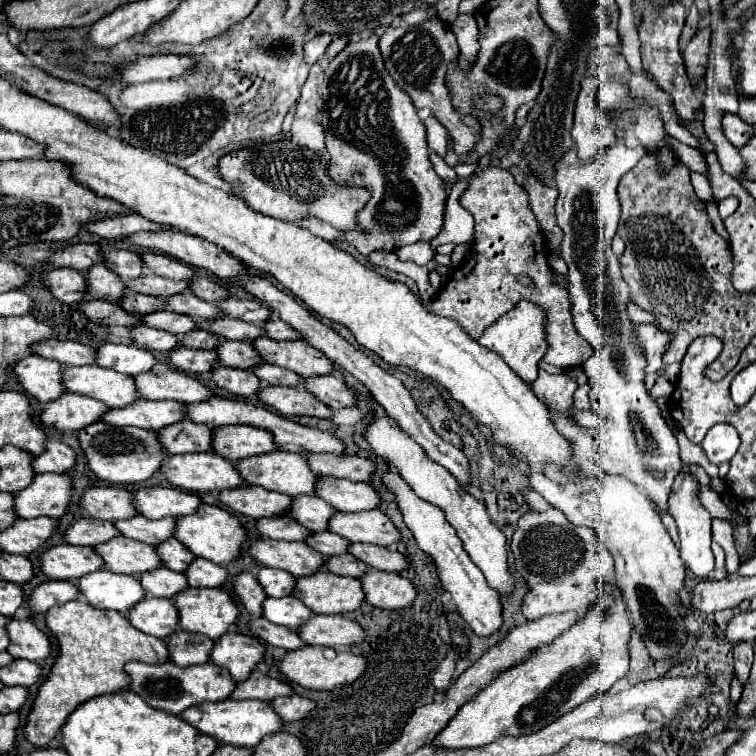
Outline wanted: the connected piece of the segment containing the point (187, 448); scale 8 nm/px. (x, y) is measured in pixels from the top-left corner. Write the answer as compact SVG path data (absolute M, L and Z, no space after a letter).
M182 421L158 431L162 445L170 455L212 451L212 433L214 433L212 427L198 425L192 421Z

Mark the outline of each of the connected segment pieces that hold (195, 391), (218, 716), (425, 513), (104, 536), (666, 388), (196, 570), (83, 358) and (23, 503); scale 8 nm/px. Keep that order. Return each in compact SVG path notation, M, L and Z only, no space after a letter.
M178 369L150 371L134 379L142 397L154 399L154 401L172 399L172 401L182 401L182 403L202 403L216 395L208 385L204 385L196 377L182 373Z
M224 699L218 703L200 703L184 711L180 717L188 721L192 727L196 727L198 731L216 737L220 743L236 745L236 747L256 747L264 737L284 731L284 721L282 717L276 715L272 705L266 701L252 701L252 699L250 701Z
M388 471L388 473L384 473L382 479L384 479L386 487L396 495L396 501L398 501L398 505L402 509L402 515L404 515L404 523L414 533L414 537L418 541L418 547L424 553L434 557L434 563L436 563L440 581L444 585L444 591L448 591L452 595L462 619L470 625L470 629L478 637L490 637L492 633L498 633L500 627L502 627L500 597L498 597L498 593L494 593L488 587L486 577L482 575L482 571L470 561L470 557L466 555L466 551L462 547L462 541L458 539L452 525L446 521L444 513L438 507L434 507L434 505L426 503L424 499L420 499L398 473Z
M80 519L66 529L66 543L70 545L88 545L96 547L98 543L106 543L108 539L118 537L120 531L114 523L106 523L102 519Z
M660 377L660 379L656 381L656 385L652 387L652 391L650 391L650 393L652 393L656 399L658 399L658 397L668 397L668 395L672 393L672 385L668 383L667 379Z
M194 559L192 565L184 571L190 587L222 587L228 581L228 569L208 559Z
M48 339L44 343L38 343L34 347L34 351L40 357L60 361L64 367L70 367L70 365L94 365L94 349L88 347L88 345L74 343L74 341Z
M42 473L34 477L34 483L18 493L16 497L16 513L22 519L32 517L64 517L70 509L74 495L74 485L68 475Z

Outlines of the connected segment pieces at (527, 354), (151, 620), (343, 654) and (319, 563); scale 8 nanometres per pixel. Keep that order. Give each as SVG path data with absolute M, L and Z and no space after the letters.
M522 301L522 303L518 303L518 307L514 307L506 315L502 315L478 339L478 343L488 347L490 351L498 353L516 373L520 373L520 377L526 383L534 383L534 379L538 375L538 361L542 359L542 355L546 353L546 347L548 347L548 343L546 343L546 311L542 311L542 307L538 307L536 303Z
M148 597L134 605L128 619L136 629L158 639L166 639L178 629L178 609L174 607L172 599Z
M306 645L296 651L288 651L288 655L280 661L280 671L292 681L298 683L306 689L316 689L316 691L334 691L338 687L352 685L358 677L364 675L366 671L366 659L350 649L332 649L332 647L312 647Z
M258 539L250 547L252 557L268 567L290 571L296 577L314 575L324 569L326 555L314 551L304 541L272 541L272 539Z

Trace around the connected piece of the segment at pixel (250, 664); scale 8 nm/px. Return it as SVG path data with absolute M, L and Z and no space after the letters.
M226 633L224 637L216 639L210 659L216 665L226 667L230 675L240 683L250 677L254 667L262 661L264 653L266 647L256 637L242 633Z

